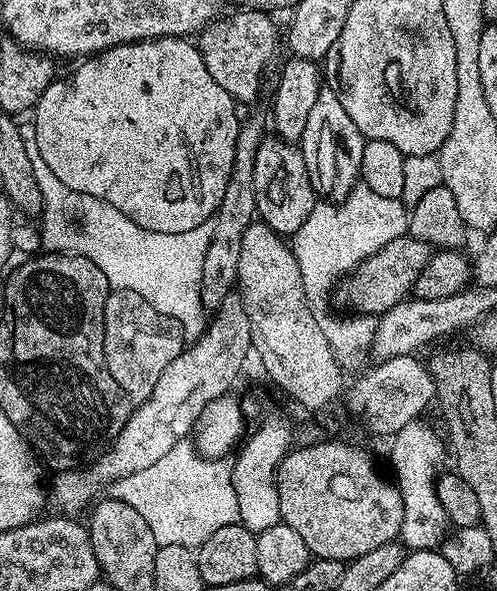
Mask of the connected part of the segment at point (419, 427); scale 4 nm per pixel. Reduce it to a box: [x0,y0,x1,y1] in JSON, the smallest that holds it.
[392,421,451,551]

